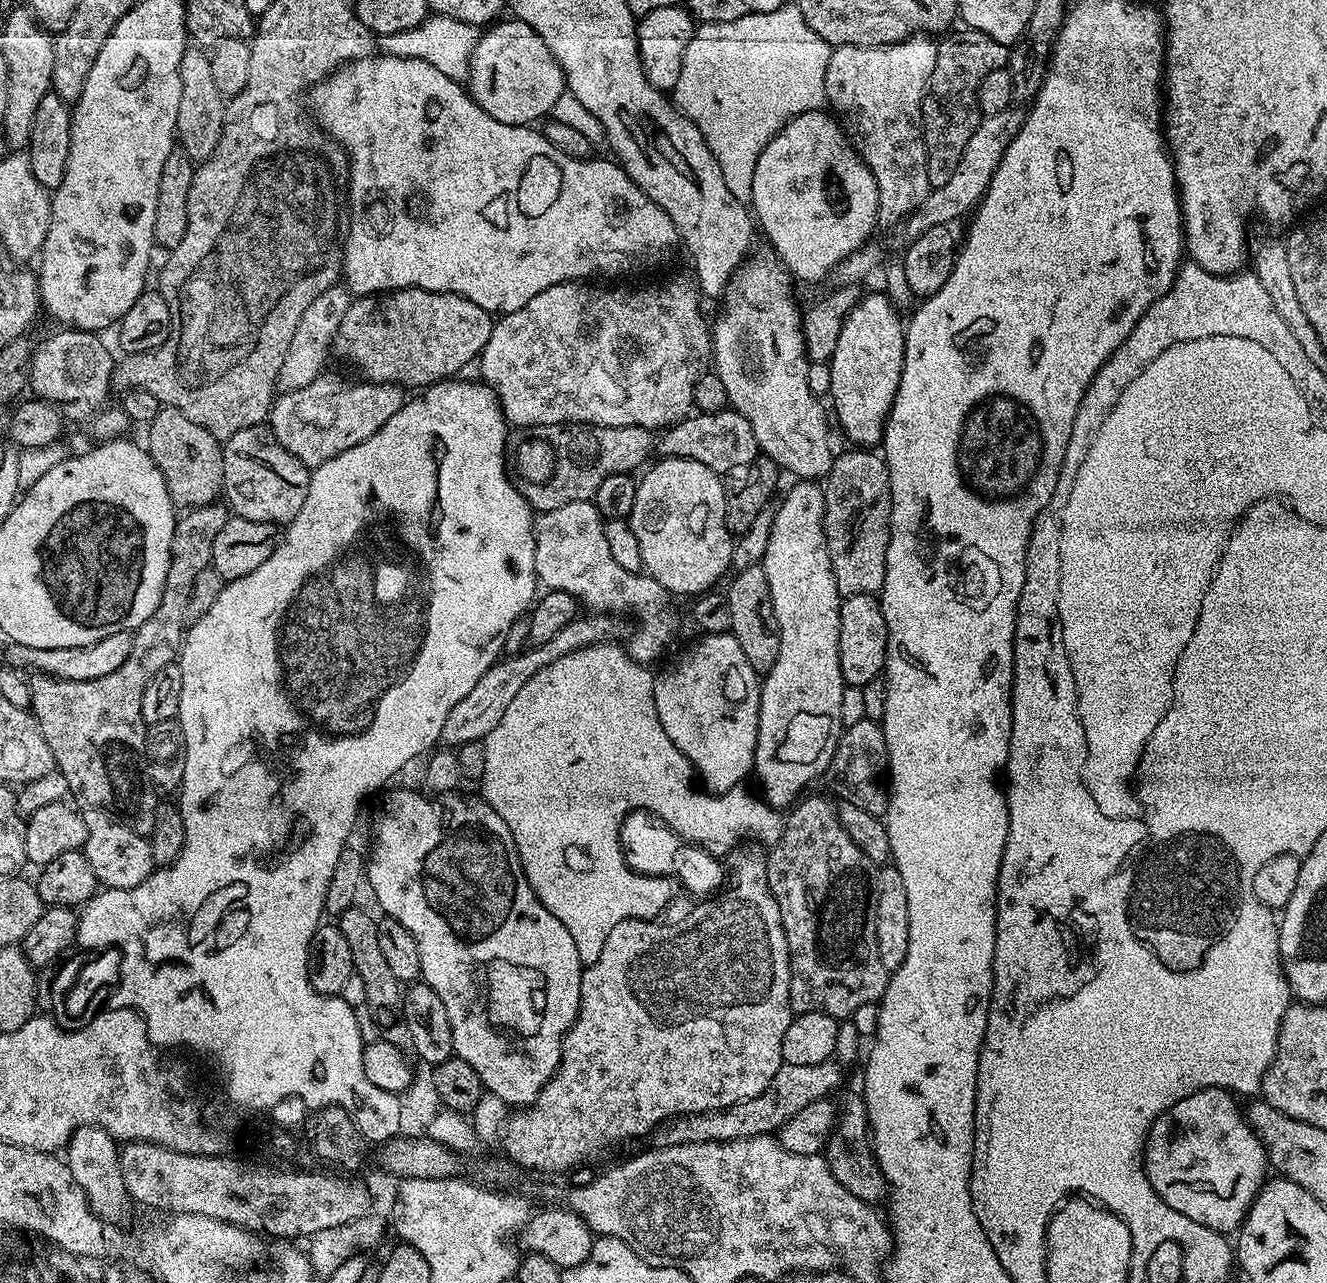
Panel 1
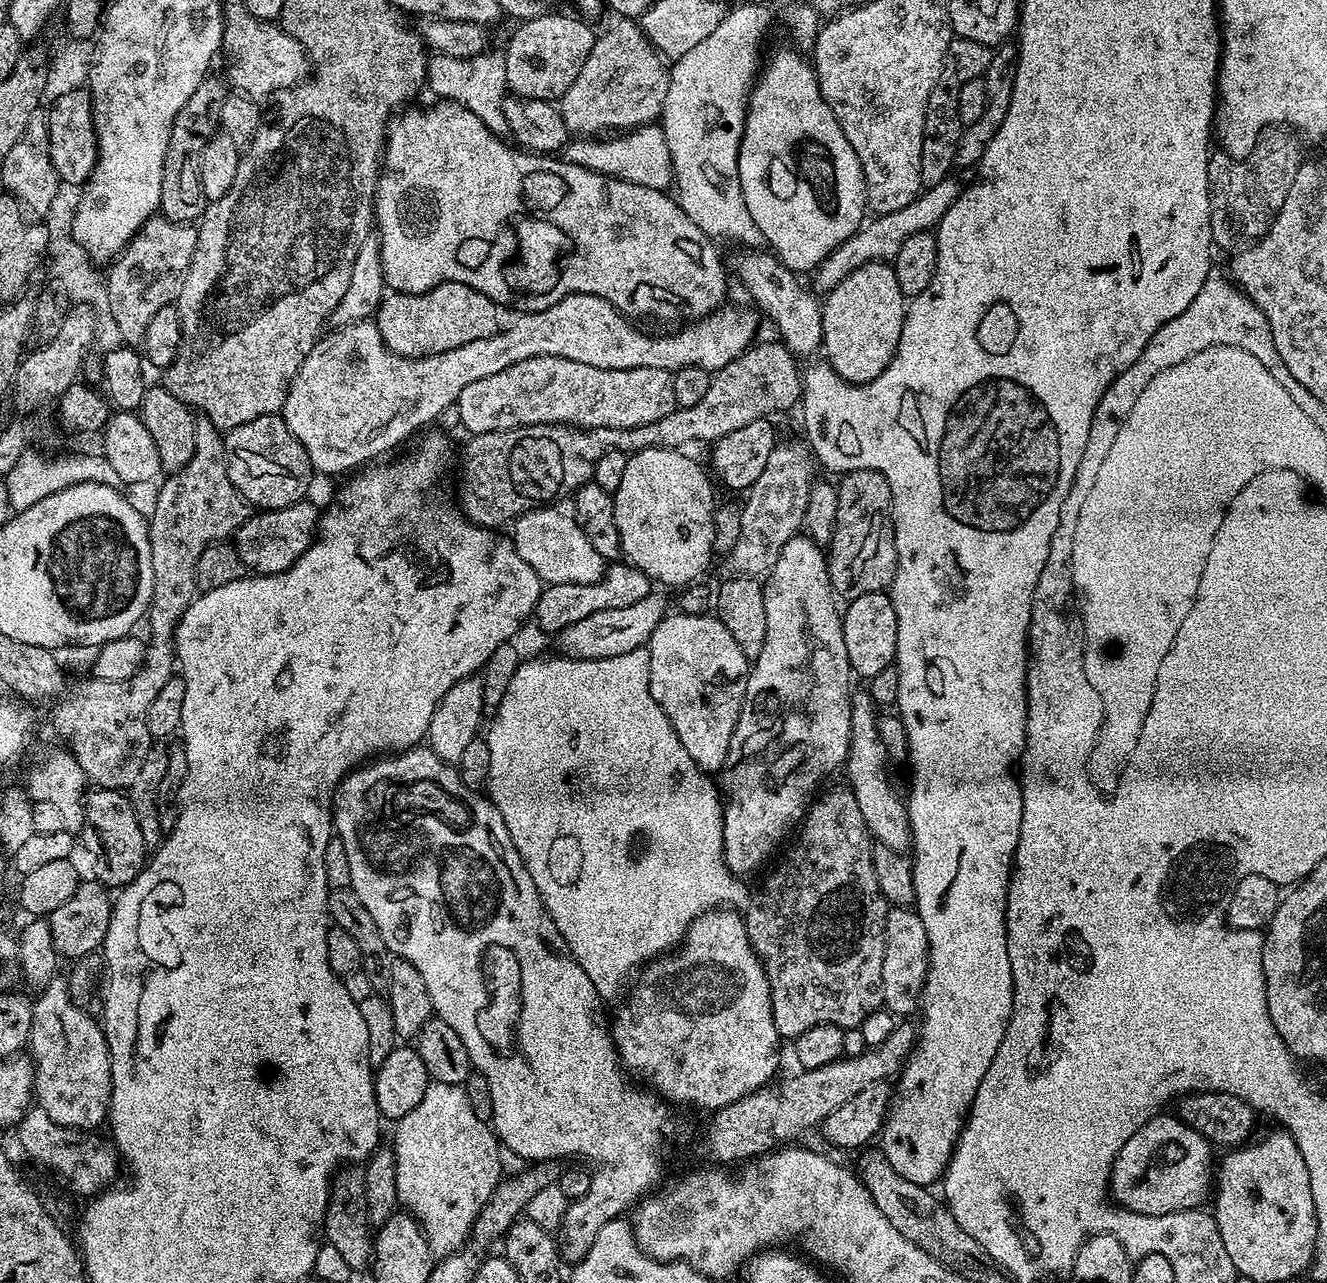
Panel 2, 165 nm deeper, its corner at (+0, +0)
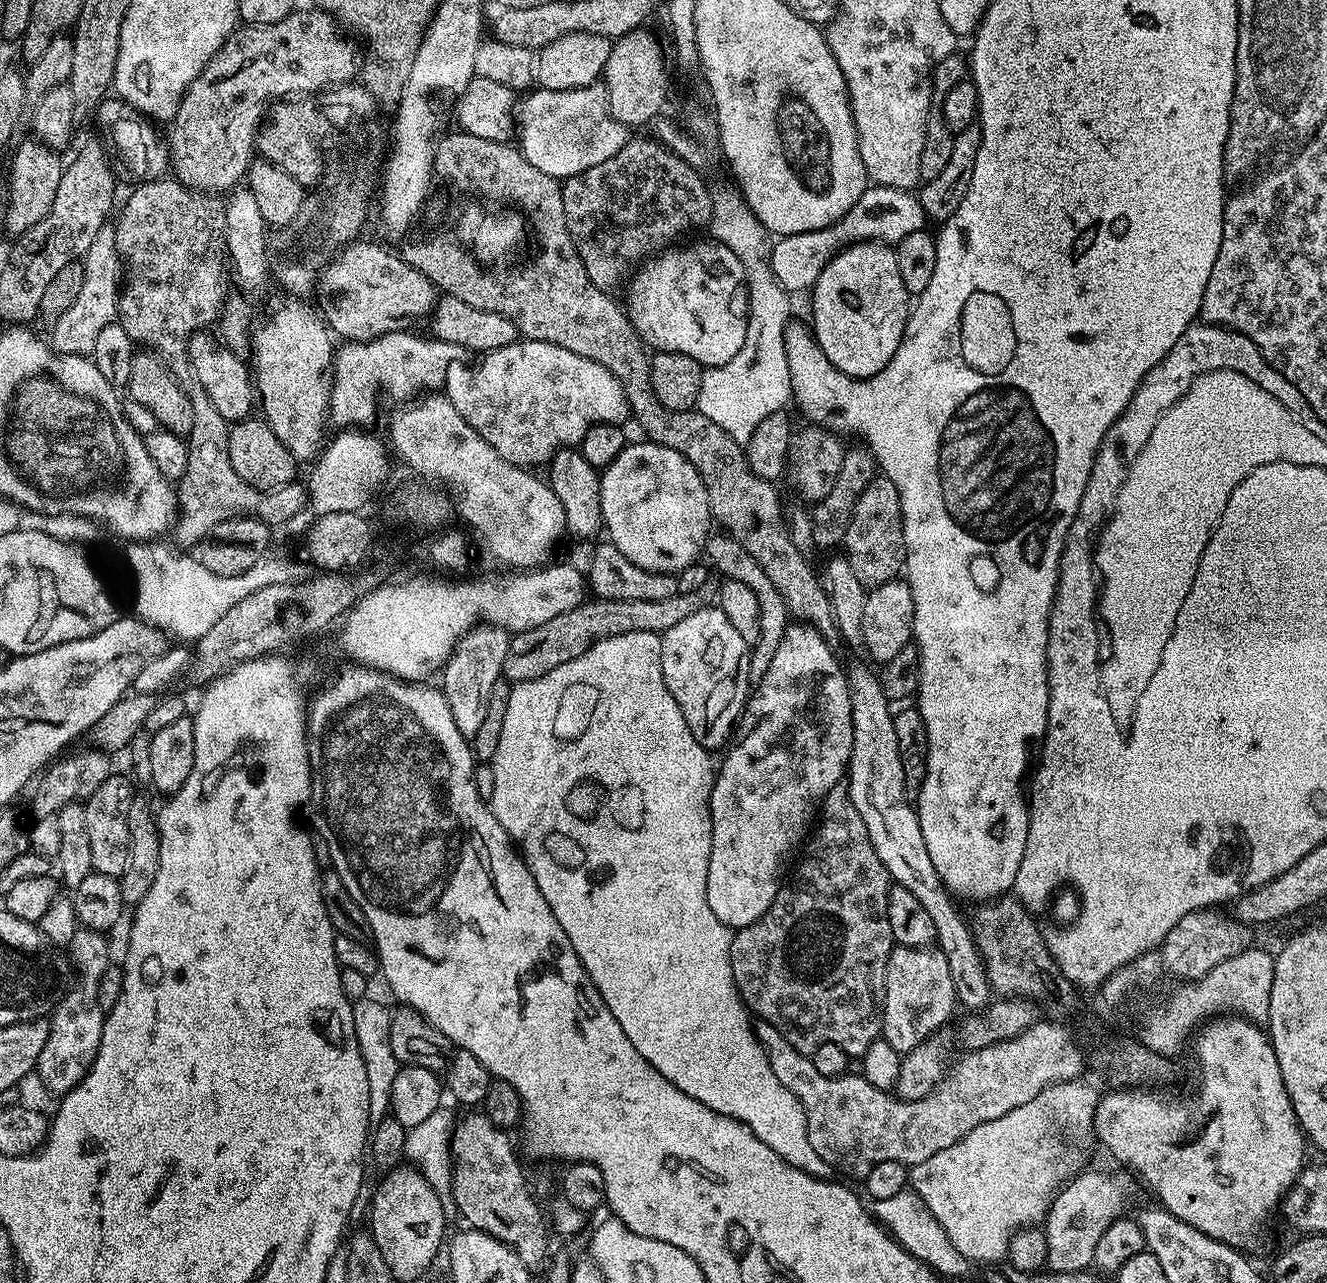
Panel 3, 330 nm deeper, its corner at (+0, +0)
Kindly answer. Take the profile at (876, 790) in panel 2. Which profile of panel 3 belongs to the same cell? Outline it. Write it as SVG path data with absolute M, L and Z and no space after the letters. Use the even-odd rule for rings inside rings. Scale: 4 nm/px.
M862 664L848 666L848 693L851 700L851 726L852 726L852 750L851 762L848 765L847 785L854 808L862 817L866 825L866 832L870 836L870 842L874 843L874 850L882 864L886 866L889 877L896 883L906 887L910 894L917 898L918 902L927 910L933 919L936 934L935 943L937 949L946 957L949 963L950 976L954 981L957 1003L966 1007L967 1011L980 1012L987 1009L992 1000L992 991L989 986L988 976L985 974L984 964L981 962L980 952L973 942L972 931L969 923L960 916L951 893L947 891L944 883L938 878L938 872L930 859L929 850L922 836L920 819L917 818L915 807L906 800L908 789L905 786L905 772L902 770L898 740L894 733L893 709L881 688L879 675Z

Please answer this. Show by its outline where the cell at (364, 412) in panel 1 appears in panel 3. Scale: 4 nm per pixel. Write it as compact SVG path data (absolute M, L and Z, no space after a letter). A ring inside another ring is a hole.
M405 330L402 332L391 332L382 334L373 340L357 340L355 342L344 342L335 349L334 359L330 369L330 391L328 393L328 415L331 423L347 430L353 426L372 426L376 420L376 391L381 388L389 392L396 402L407 401L416 388L420 390L443 389L446 370L451 364L461 359L462 349L449 340L437 340L427 335L415 336L415 331Z

